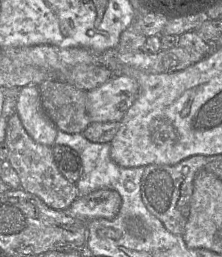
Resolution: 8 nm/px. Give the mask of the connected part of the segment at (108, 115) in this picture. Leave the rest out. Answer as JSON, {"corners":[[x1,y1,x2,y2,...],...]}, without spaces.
{"corners":[[114,75,104,84,86,92,86,110,91,123,120,122,139,93,135,79]]}

